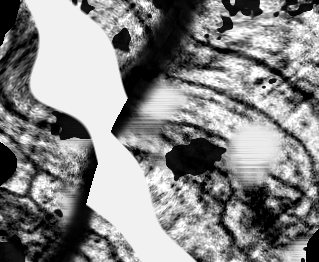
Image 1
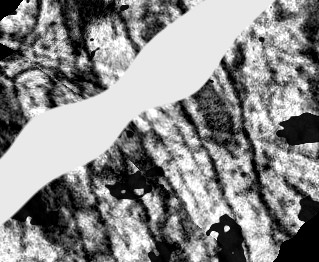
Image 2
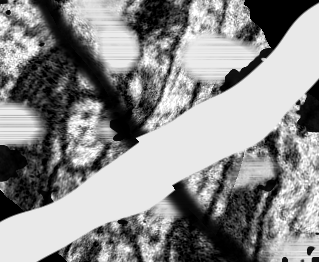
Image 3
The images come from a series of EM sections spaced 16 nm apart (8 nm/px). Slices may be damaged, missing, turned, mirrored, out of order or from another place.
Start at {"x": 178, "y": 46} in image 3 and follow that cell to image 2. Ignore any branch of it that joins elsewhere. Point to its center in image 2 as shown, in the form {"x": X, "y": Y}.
{"x": 170, "y": 143}

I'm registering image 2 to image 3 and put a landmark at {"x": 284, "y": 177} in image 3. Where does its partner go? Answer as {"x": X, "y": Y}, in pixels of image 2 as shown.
{"x": 258, "y": 152}

